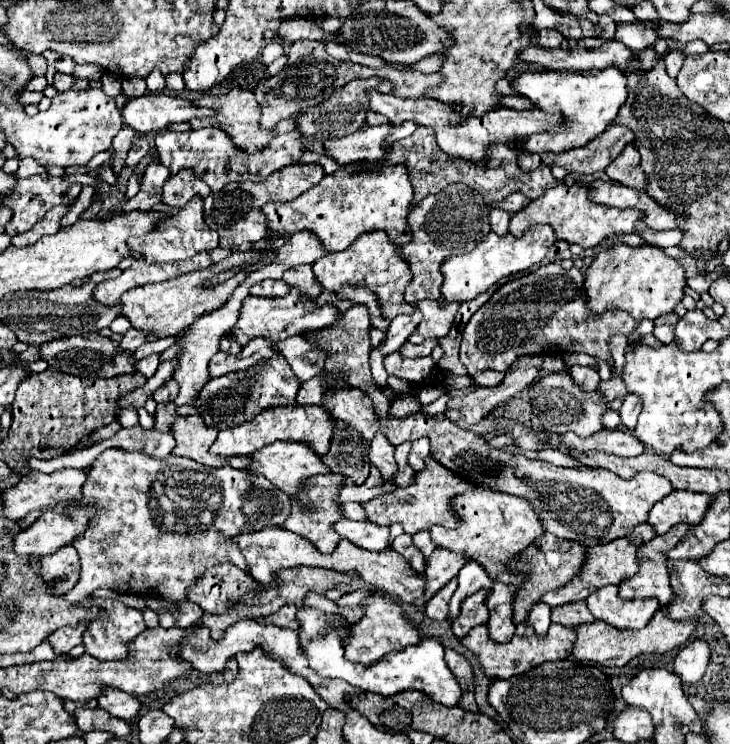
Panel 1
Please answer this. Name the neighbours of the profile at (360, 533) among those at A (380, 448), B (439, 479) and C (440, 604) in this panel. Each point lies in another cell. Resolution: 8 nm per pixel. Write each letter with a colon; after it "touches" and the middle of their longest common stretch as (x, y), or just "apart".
A: apart
B: touches (376, 524)
C: apart

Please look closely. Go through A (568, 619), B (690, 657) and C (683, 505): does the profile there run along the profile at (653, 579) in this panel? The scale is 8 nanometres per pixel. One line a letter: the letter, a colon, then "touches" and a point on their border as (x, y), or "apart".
A: apart
B: apart
C: touches (670, 527)

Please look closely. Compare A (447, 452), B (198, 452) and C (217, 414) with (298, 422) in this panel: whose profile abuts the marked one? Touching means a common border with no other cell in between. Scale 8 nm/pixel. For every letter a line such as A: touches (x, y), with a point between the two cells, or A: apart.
A: touches (328, 412)
B: touches (222, 455)
C: touches (256, 415)

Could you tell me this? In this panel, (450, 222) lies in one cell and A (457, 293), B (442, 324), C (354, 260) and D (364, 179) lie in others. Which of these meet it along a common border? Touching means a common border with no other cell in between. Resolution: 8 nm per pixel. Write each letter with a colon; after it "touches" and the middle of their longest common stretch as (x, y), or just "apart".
A: touches (452, 255)
B: touches (427, 298)
C: touches (410, 277)
D: touches (408, 227)

